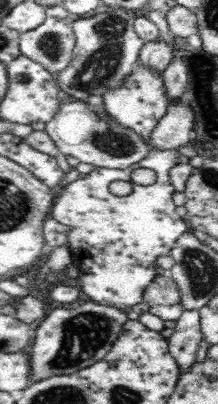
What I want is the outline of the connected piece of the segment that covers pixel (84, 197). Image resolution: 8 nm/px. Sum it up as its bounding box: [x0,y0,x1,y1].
[49,149,190,310]

